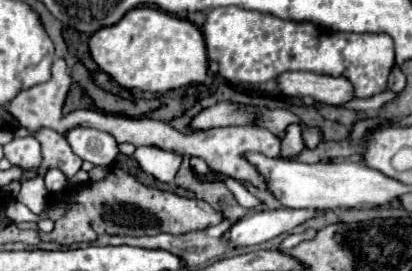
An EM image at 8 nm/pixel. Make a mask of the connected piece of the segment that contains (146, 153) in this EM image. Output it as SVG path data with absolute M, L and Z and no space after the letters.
M155 146L137 147L134 156L142 171L150 173L162 183L172 183L182 165L182 157L178 153L164 151Z

